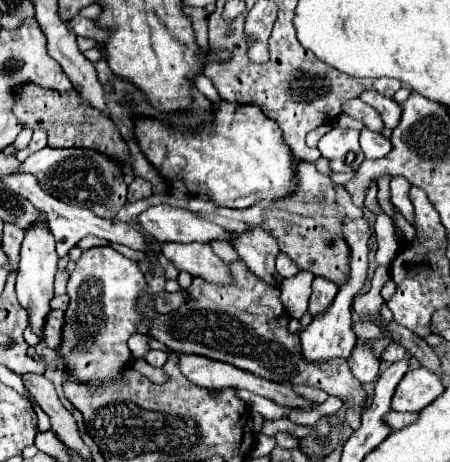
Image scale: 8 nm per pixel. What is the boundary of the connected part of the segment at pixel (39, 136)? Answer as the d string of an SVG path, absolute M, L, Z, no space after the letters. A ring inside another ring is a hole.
M35 130L35 132L33 132L33 138L31 138L31 142L29 142L29 146L27 146L25 150L17 152L19 162L23 162L27 156L31 156L33 152L37 152L37 150L41 150L41 148L45 148L45 146L47 146L47 134L45 134L43 130Z

